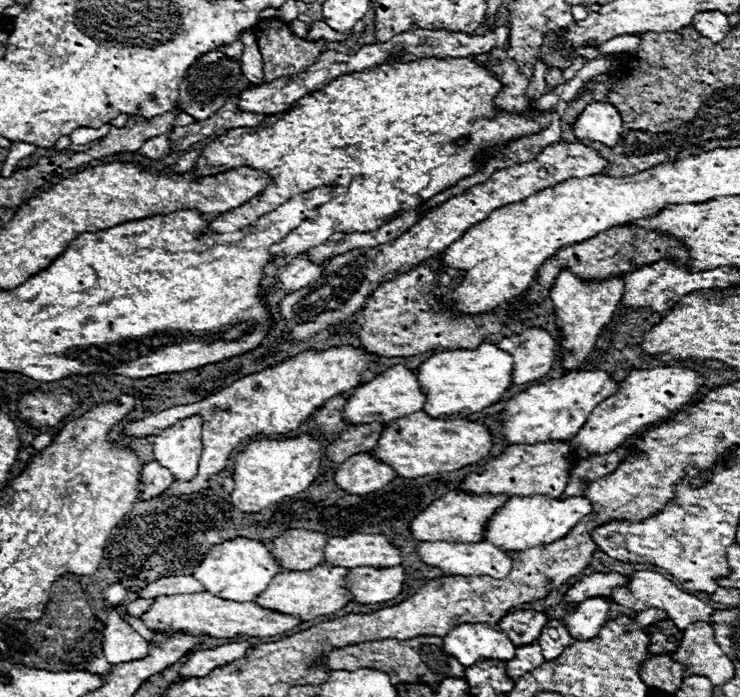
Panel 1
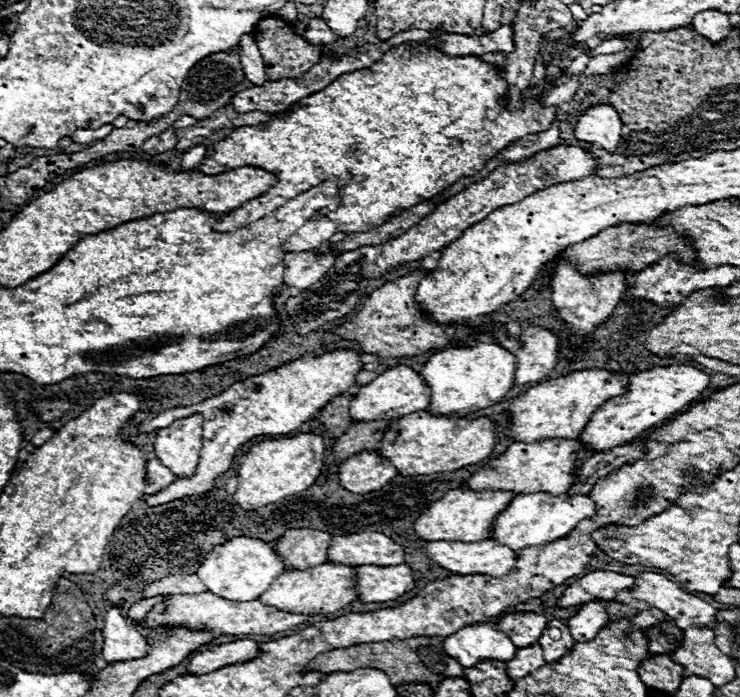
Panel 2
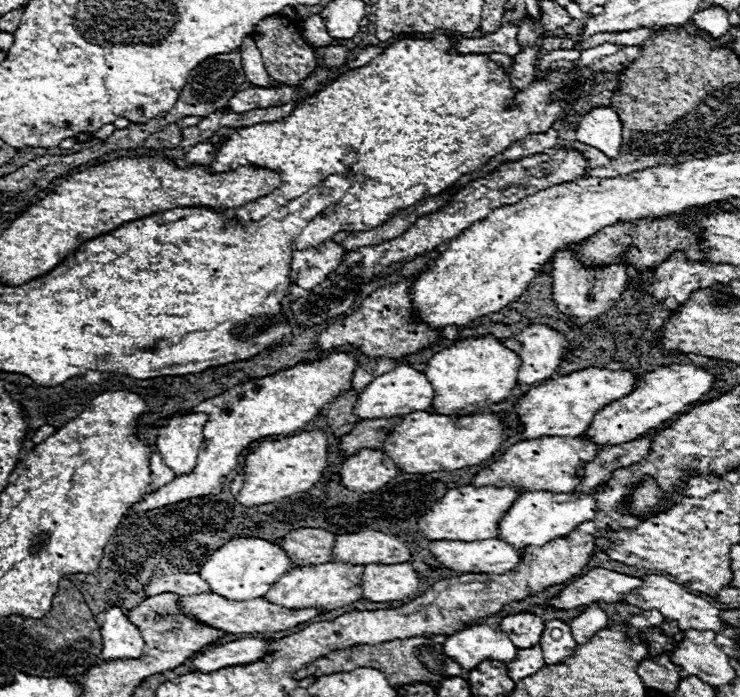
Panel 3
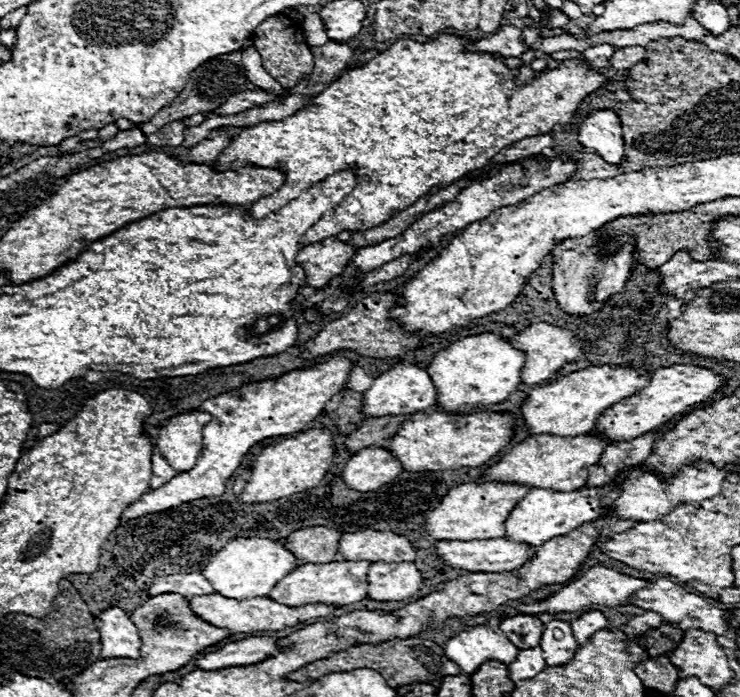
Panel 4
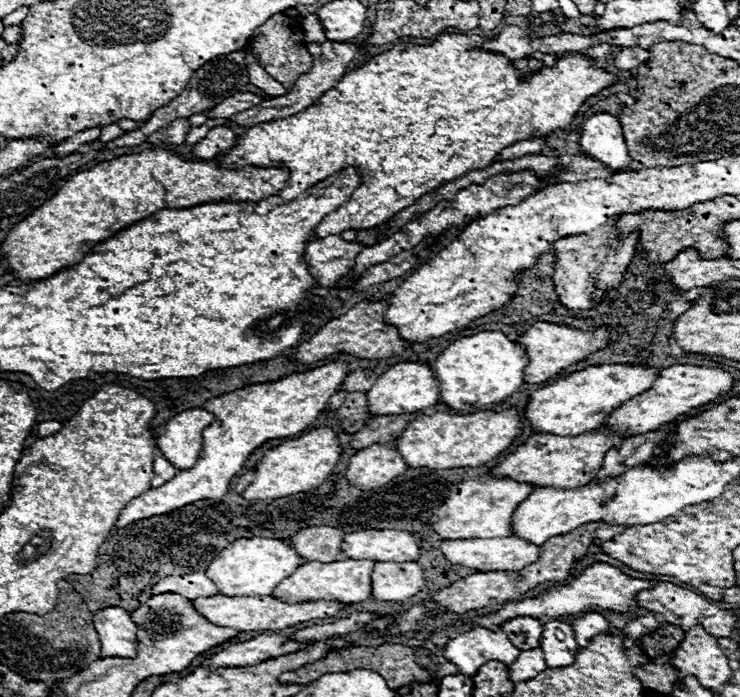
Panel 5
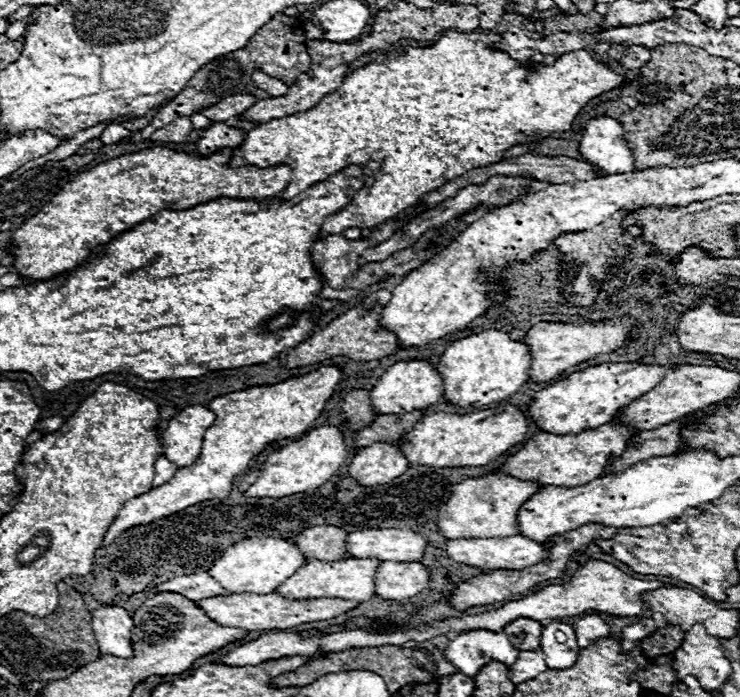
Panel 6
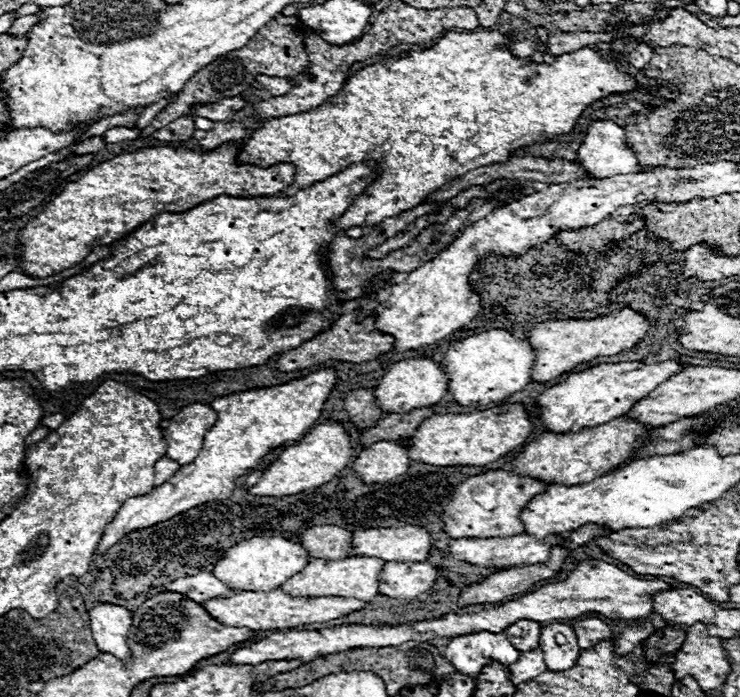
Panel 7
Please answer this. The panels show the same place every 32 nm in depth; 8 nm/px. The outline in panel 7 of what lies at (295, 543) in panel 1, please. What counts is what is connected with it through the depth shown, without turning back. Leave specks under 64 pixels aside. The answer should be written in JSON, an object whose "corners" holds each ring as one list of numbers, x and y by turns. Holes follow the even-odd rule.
{"corners":[[312,526,300,534,298,542,310,558,340,560,352,556,350,536,352,532,340,526]]}

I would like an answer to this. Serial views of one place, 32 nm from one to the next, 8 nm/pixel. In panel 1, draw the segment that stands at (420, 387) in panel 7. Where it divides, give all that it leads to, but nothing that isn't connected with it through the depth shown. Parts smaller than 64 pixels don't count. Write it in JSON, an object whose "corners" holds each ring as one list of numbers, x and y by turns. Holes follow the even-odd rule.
{"corners":[[402,364,392,366,388,370,384,370,382,374,378,374,372,382,366,382,358,388,354,388,352,396,348,396,342,416,348,424,358,426,358,424,372,424,372,422,390,422,408,414,414,414,418,410,424,408,424,394,420,390,420,384,416,380,416,376]]}

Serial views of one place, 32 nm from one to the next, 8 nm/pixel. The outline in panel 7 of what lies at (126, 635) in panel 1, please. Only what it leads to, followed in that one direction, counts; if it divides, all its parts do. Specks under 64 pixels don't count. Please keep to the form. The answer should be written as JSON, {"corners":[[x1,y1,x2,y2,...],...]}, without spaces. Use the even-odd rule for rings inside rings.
{"corners":[[98,604,90,610,90,626,100,652,112,654,120,660,130,658,128,632,132,626,132,614,116,604]]}

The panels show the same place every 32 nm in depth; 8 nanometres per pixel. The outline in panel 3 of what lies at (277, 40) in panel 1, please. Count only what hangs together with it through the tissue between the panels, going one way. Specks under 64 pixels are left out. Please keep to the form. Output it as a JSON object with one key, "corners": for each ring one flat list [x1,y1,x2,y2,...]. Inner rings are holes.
{"corners":[[282,16,264,18,254,30,254,42,256,42,256,46,264,58,264,66,266,66,268,76,276,82,298,84,316,66,316,48,312,48,302,38,302,34,294,22,290,22]]}

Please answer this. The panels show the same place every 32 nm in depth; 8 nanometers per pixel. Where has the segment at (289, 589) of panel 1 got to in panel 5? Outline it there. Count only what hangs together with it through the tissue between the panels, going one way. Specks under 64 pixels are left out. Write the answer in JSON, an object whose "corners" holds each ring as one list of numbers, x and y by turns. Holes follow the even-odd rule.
{"corners":[[340,560,340,562,330,562,330,564,322,564,322,562,306,562,300,568,296,568,296,572,292,572,292,576,284,578,274,590,272,596,280,598,282,602,288,604,300,604,300,602,314,602,314,600,338,600,344,604,352,604,352,602,362,602,370,598,370,572,372,572,374,564,372,560]]}

